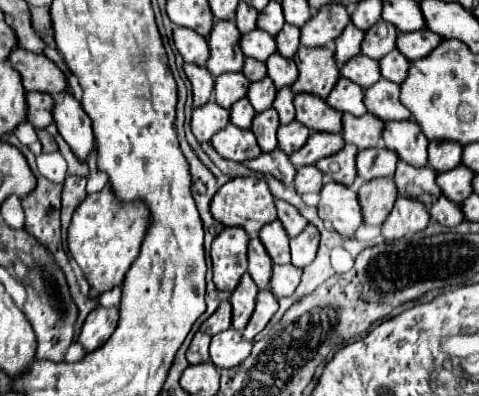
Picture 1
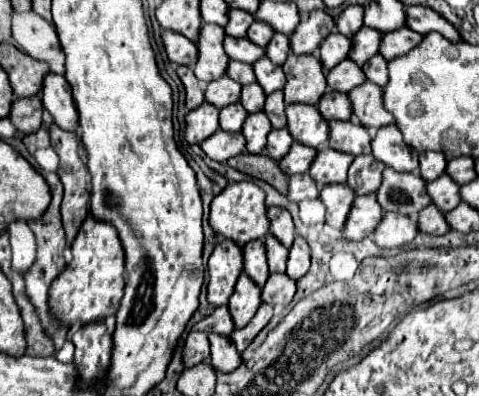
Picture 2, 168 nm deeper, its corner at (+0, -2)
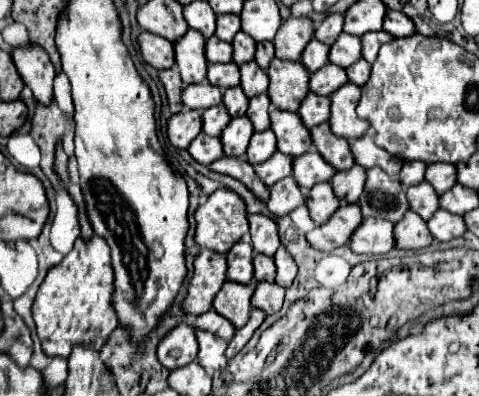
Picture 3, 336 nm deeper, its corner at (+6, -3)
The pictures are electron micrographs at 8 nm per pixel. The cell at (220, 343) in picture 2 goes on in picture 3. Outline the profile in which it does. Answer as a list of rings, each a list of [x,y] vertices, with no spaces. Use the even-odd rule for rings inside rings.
[[[196,330],[198,338],[198,364],[206,370],[224,370],[226,368],[226,342],[222,338],[216,338],[210,332]]]

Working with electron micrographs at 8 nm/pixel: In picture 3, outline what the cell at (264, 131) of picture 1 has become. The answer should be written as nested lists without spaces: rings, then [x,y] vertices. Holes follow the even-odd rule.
[[[246,116],[240,118],[232,118],[228,122],[228,126],[224,128],[220,142],[222,142],[222,150],[224,154],[232,154],[232,156],[244,156],[250,136],[254,134],[252,122]]]

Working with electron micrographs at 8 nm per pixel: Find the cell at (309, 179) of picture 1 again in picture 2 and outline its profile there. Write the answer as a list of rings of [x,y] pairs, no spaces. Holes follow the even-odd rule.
[[[298,173],[298,175],[290,177],[288,197],[296,203],[300,203],[302,199],[316,199],[318,197],[318,187],[308,173]]]

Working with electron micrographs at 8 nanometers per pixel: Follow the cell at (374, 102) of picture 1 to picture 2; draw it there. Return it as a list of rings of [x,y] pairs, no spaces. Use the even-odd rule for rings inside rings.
[[[366,81],[360,87],[352,89],[348,93],[348,97],[352,101],[352,109],[354,109],[356,119],[364,127],[374,131],[374,129],[394,123],[394,115],[390,115],[390,113],[386,113],[386,109],[382,109],[382,87],[380,85]]]

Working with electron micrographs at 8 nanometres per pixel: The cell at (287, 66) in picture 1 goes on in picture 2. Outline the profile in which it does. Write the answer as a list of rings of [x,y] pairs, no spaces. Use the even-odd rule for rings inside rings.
[[[262,57],[260,61],[254,63],[254,73],[266,95],[270,95],[278,89],[284,89],[284,85],[286,85],[286,75],[282,73],[282,67],[274,65],[268,57]]]

